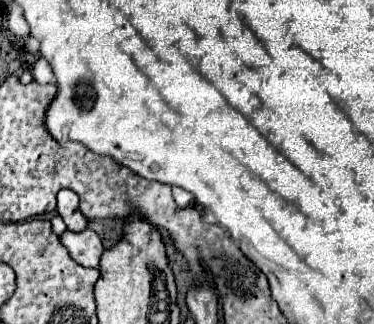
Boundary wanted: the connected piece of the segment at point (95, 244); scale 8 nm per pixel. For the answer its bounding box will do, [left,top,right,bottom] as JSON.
[59,229,105,267]

